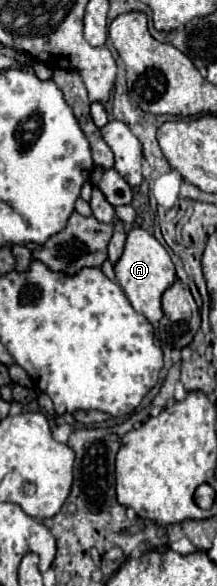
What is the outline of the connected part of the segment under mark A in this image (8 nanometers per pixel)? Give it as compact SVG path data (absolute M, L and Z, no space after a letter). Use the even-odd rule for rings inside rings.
M132 228L126 238L124 254L116 262L114 272L116 272L118 284L122 286L126 298L130 300L132 308L138 314L146 316L146 320L152 324L160 322L160 318L162 318L160 298L162 298L164 290L168 290L176 282L176 266L168 254L168 250L150 232L146 232L142 228Z

